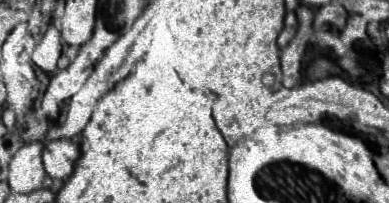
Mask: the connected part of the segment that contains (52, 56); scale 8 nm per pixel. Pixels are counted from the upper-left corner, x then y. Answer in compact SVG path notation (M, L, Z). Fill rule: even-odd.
M51 24L33 52L33 62L41 66L45 72L55 74L59 56L61 56L61 38L59 38L59 30Z

